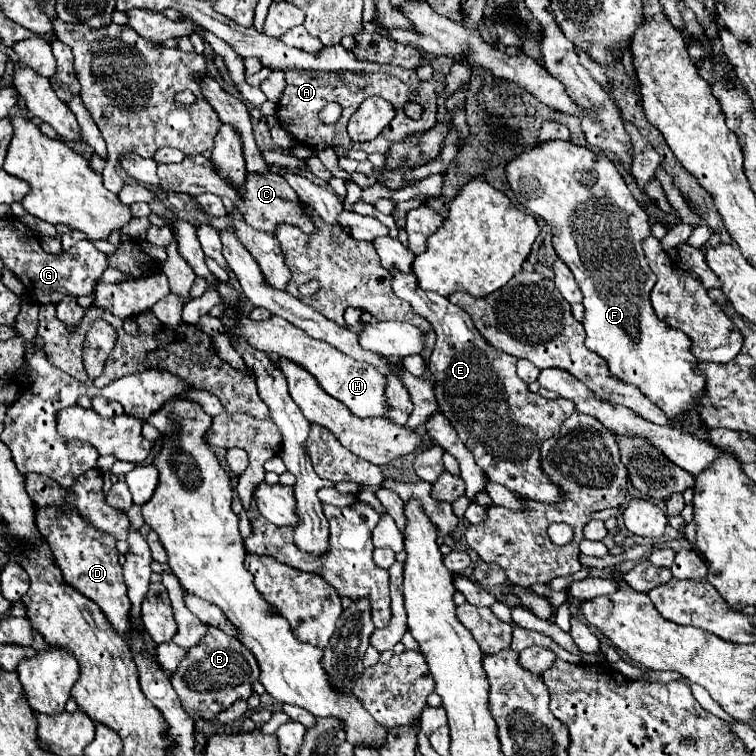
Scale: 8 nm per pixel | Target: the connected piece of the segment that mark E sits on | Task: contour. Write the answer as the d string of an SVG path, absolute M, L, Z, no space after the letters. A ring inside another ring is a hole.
M392 269L392 289L400 299L412 305L414 313L426 317L434 327L438 339L428 369L434 375L440 411L450 419L462 443L472 451L486 479L508 487L526 501L544 505L562 501L562 489L542 473L540 443L558 433L560 425L574 413L574 403L562 397L544 399L532 393L516 375L516 359L488 345L466 311L438 293L420 289L412 273Z

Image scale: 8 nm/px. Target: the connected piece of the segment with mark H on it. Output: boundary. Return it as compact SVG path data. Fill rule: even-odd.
M238 309L232 313L232 325L224 327L224 333L242 337L250 345L254 345L254 349L258 349L258 351L264 351L268 355L276 353L282 359L294 361L296 365L306 369L310 375L314 375L314 379L320 383L320 387L334 399L342 401L354 415L358 415L358 417L386 415L386 409L388 409L386 397L384 397L386 379L382 377L382 373L378 373L378 369L372 369L372 365L360 363L360 361L340 353L338 349L334 349L332 345L328 345L324 341L312 339L304 331L296 329L292 323L286 323L282 317L270 317L268 321L254 321L254 319L250 319L250 313Z

